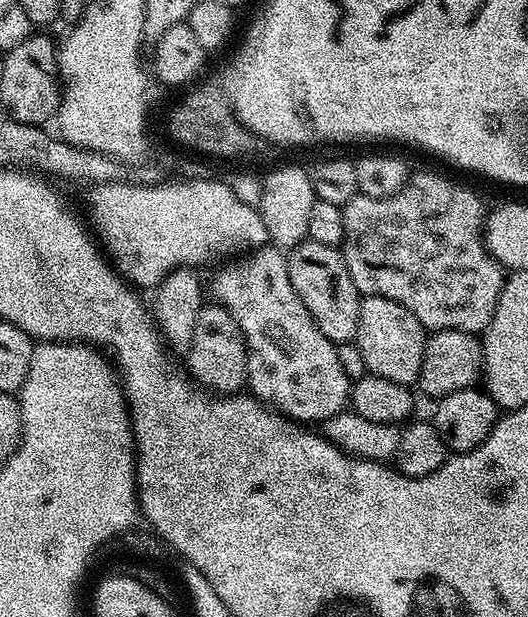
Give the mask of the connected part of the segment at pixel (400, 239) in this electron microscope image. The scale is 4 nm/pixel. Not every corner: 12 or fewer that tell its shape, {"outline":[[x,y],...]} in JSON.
{"outline":[[430,171],[342,208],[359,296],[485,332],[487,208]]}

